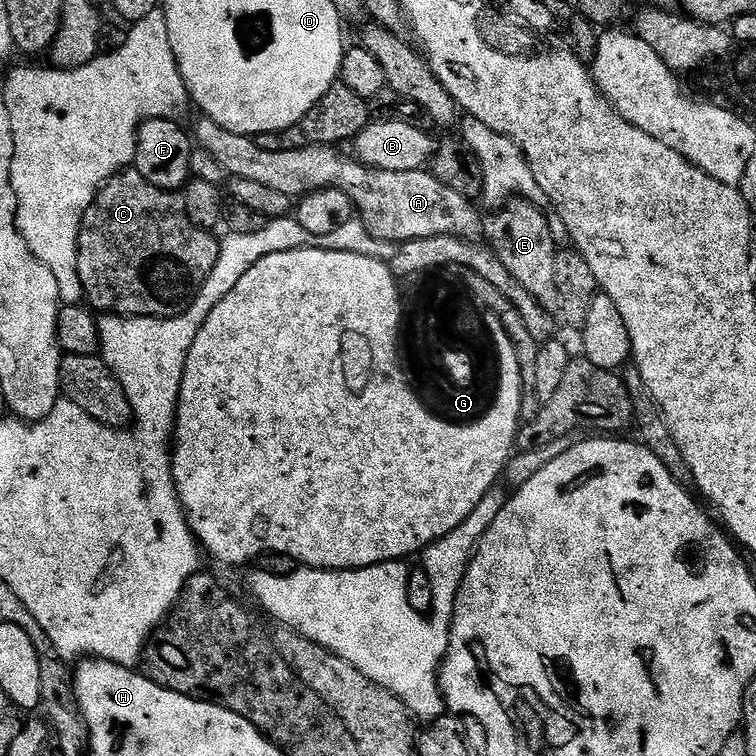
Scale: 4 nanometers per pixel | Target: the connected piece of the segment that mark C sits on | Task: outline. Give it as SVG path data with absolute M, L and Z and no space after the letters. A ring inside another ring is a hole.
M135 170L119 172L117 176L113 176L100 189L100 193L96 196L96 201L86 210L84 225L80 228L80 237L78 238L78 276L84 287L84 300L100 314L149 316L155 320L170 320L173 316L180 316L185 309L186 299L184 300L184 296L189 295L188 297L191 297L193 294L199 292L201 286L206 282L206 278L210 278L210 274L216 269L222 244L219 239L215 240L214 237L216 236L211 231L205 231L203 228L199 228L187 216L187 210L184 208L183 195L146 182L146 178L142 178L142 174Z

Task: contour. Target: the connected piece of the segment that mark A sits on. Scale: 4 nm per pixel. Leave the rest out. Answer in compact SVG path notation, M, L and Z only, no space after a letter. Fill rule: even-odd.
M200 118L194 131L194 140L199 147L206 149L218 162L218 166L229 177L246 182L259 182L261 186L270 186L270 190L278 190L278 194L286 194L290 198L303 198L310 192L317 192L323 188L337 188L352 199L352 207L358 213L359 219L364 221L374 238L385 240L397 246L421 240L422 238L438 238L439 236L456 236L459 240L475 241L476 235L481 235L480 216L471 208L469 197L450 190L440 179L432 175L431 171L394 172L392 170L378 170L367 168L351 155L343 156L343 151L332 146L318 148L303 148L302 150L286 150L285 152L267 152L251 136L239 136L222 126L218 122L207 118Z

